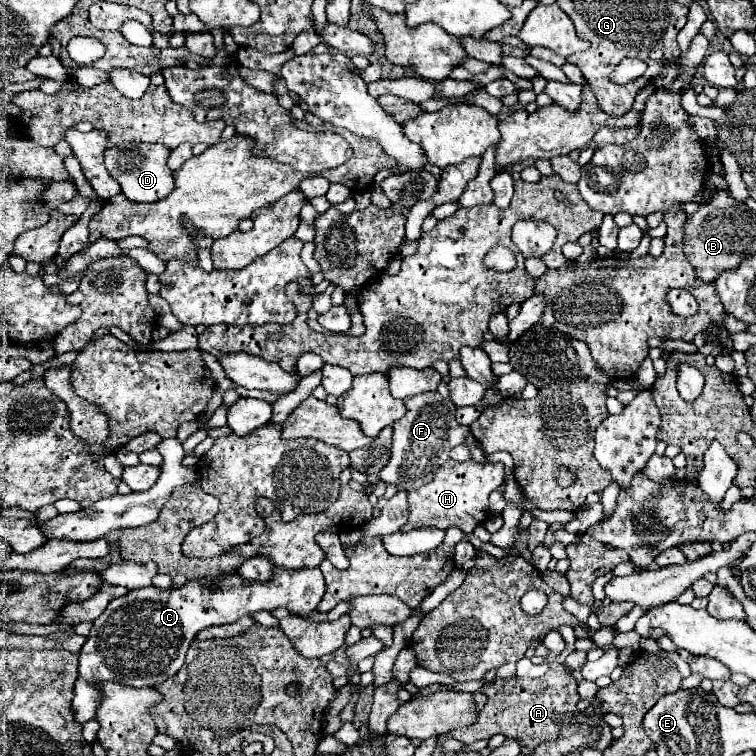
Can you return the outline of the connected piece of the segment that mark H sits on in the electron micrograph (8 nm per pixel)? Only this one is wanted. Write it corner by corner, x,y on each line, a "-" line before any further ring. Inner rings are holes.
446,461
440,465
434,479
420,489
408,493
408,521
402,531
418,529
418,527
436,527
448,529
458,527
464,533
472,533
476,525
484,523
488,515
488,495
504,481
504,465
502,463
476,463
476,461

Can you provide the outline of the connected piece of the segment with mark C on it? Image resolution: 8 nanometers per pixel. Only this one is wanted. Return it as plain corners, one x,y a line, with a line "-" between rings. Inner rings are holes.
274,567
272,579
268,581
248,581
240,573
222,573
212,581
200,577
172,589
142,587
112,599
106,611
92,623
90,635
80,649
80,677
72,701
76,719
86,723
96,717
100,705
100,683
104,681
122,683
126,687
154,687
168,677
174,677
184,665
188,647
202,629
236,623
258,611
272,613
278,607
286,607
292,615
308,617
316,611
324,591
326,585
318,567

